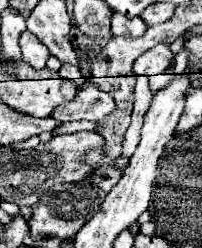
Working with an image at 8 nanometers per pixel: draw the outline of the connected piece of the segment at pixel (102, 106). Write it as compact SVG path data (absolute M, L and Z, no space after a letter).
M85 83L81 87L81 93L77 93L77 97L57 109L53 109L51 117L65 123L65 121L99 121L103 117L107 117L109 113L113 113L115 109L115 101L111 95L95 89L93 83Z

